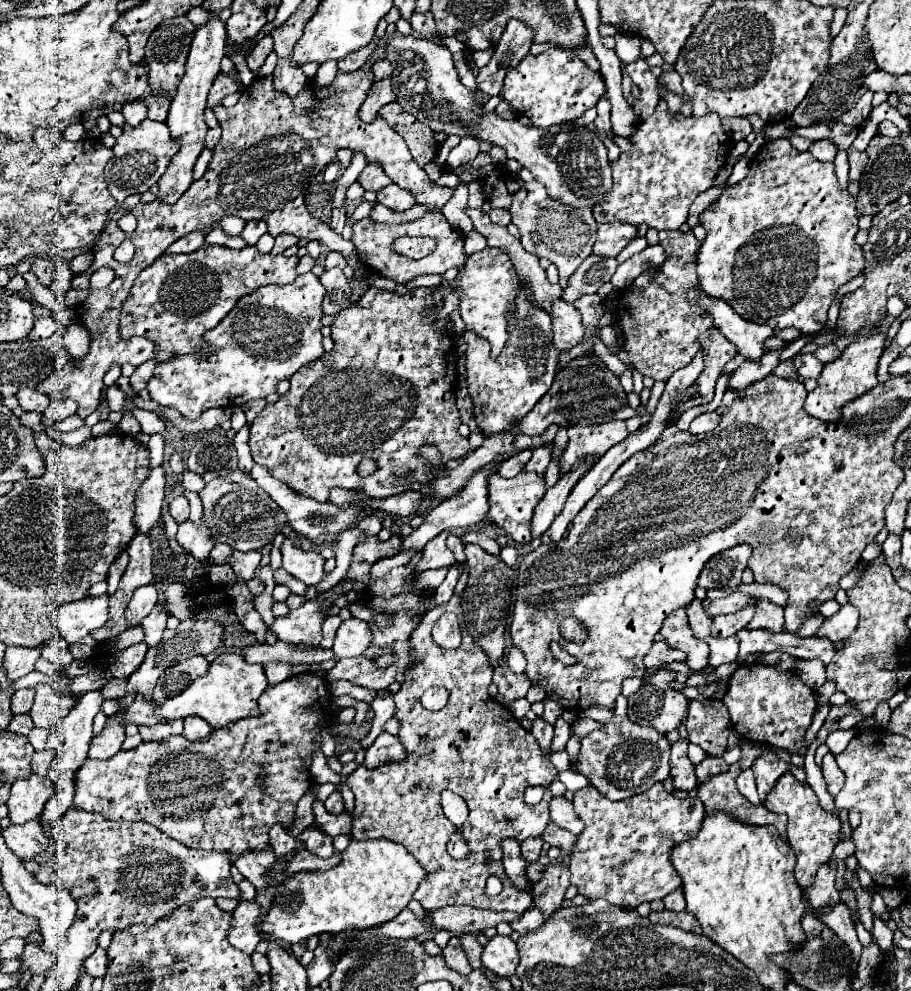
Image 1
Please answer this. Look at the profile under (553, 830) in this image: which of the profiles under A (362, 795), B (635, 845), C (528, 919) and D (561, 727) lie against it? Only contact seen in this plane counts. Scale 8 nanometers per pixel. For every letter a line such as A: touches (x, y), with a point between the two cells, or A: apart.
A: touches (544, 829)
B: touches (574, 846)
C: apart
D: apart

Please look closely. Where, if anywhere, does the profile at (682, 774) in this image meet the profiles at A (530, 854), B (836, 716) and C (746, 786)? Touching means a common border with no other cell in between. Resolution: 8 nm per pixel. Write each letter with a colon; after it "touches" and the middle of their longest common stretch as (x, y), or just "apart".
A: apart
B: apart
C: apart

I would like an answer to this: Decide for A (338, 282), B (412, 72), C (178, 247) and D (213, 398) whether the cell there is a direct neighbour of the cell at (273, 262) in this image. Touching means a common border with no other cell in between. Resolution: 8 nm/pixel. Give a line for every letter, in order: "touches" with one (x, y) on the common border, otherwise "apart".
A: apart
B: apart
C: touches (185, 253)
D: touches (221, 321)

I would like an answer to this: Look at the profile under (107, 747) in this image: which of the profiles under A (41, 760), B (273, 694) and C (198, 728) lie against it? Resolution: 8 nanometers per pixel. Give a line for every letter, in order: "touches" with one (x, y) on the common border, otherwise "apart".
A: apart
B: touches (105, 759)
C: apart

